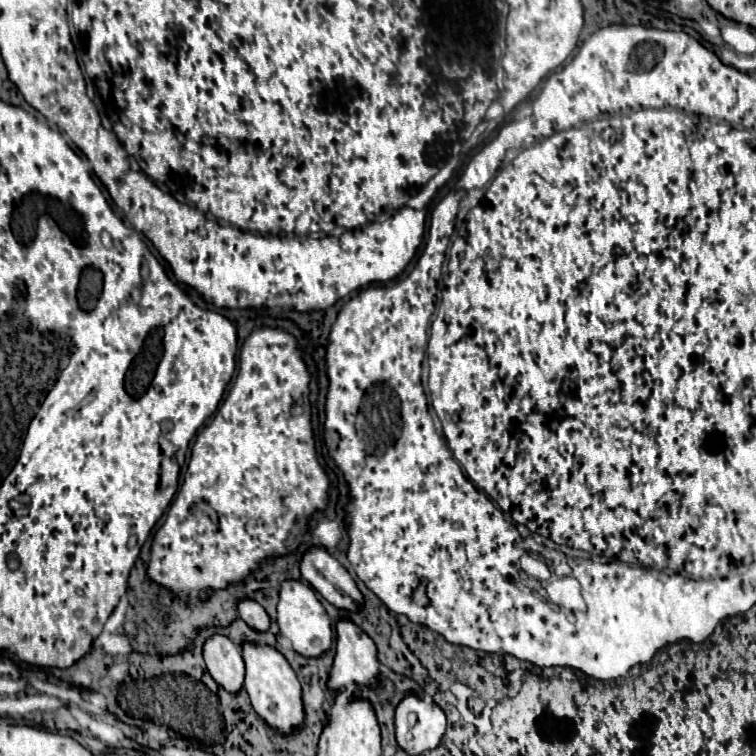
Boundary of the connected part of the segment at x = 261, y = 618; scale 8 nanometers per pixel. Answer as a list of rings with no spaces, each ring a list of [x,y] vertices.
[[[243,598],[239,602],[239,616],[255,630],[259,632],[265,632],[269,628],[269,616],[267,612],[263,610],[263,606],[259,602],[255,602],[253,598]]]

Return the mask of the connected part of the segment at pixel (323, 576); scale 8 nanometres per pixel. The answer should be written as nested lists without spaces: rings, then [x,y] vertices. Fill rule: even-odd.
[[[311,546],[301,558],[301,576],[335,608],[353,612],[361,606],[363,594],[349,572],[325,550]]]

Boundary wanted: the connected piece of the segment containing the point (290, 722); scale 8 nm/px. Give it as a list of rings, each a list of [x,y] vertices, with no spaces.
[[[245,640],[241,644],[241,654],[245,660],[245,690],[251,698],[255,712],[279,734],[287,736],[303,724],[303,702],[301,684],[281,652],[267,644],[255,644]]]

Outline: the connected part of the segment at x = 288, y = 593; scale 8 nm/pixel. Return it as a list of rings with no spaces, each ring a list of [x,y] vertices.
[[[285,580],[279,590],[279,604],[277,604],[277,624],[285,638],[291,640],[293,650],[301,656],[321,656],[331,646],[331,622],[325,616],[321,602],[317,600],[313,588],[303,580]]]

